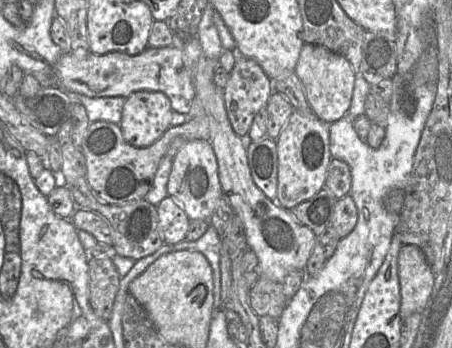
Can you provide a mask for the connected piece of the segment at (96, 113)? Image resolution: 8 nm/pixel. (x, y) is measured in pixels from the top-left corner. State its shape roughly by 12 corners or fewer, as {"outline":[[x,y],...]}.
{"outline":[[71,94],[90,123],[120,124],[126,98]]}

